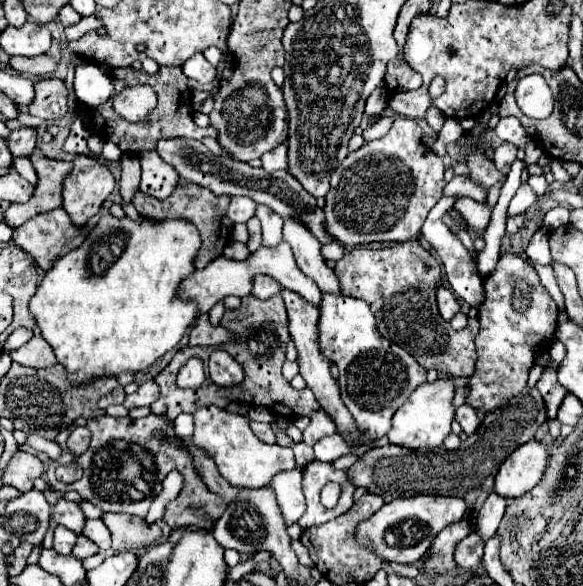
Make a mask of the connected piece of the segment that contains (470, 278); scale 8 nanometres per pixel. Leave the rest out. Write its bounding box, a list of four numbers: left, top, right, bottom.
[421,196,485,307]

